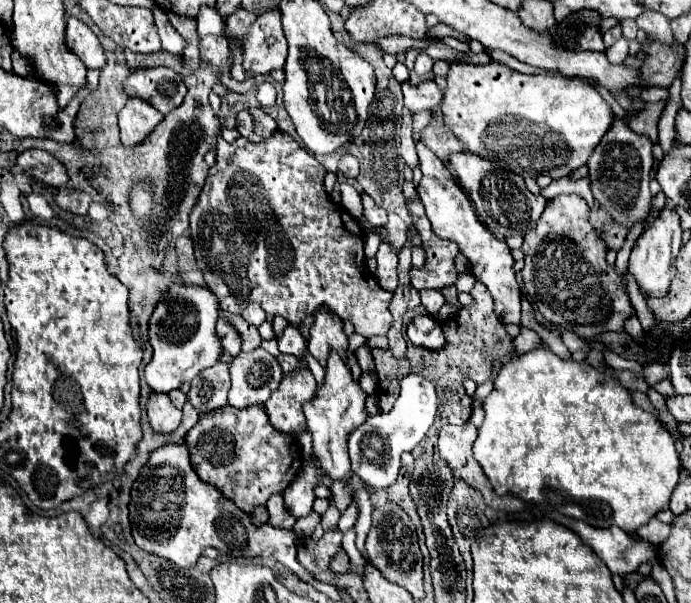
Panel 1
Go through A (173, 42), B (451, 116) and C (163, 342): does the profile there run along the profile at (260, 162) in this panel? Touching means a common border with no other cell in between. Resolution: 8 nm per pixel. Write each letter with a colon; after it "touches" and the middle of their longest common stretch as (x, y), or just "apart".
A: apart
B: apart
C: touches (214, 296)

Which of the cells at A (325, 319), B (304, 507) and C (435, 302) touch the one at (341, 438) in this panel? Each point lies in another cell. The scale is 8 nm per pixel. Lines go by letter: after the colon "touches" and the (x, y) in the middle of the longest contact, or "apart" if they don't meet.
A: touches (338, 354)
B: touches (317, 463)
C: apart

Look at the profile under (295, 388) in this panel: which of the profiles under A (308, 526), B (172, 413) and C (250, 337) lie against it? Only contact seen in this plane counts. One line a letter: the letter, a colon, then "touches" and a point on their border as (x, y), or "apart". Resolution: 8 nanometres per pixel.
A: apart
B: apart
C: apart

